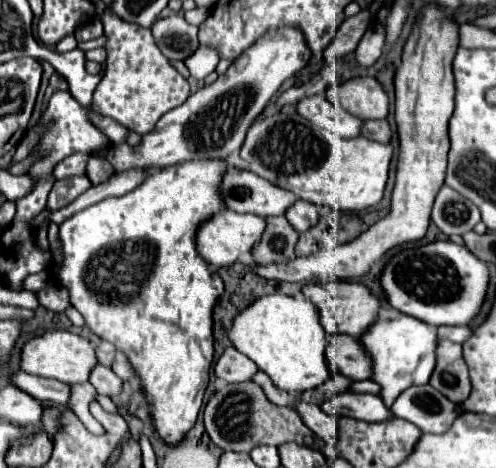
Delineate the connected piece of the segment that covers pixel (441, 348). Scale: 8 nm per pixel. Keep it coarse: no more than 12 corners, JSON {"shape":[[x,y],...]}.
{"shape":[[438,340],[430,384],[462,404],[472,388],[462,346]]}

